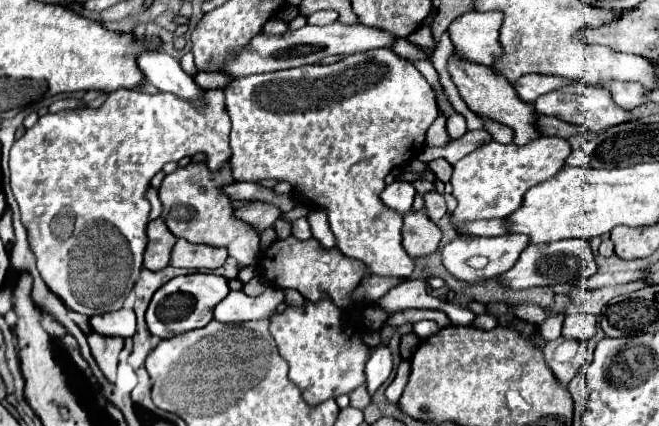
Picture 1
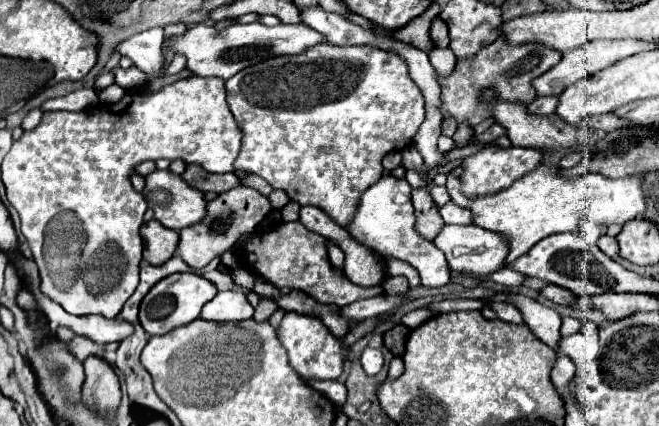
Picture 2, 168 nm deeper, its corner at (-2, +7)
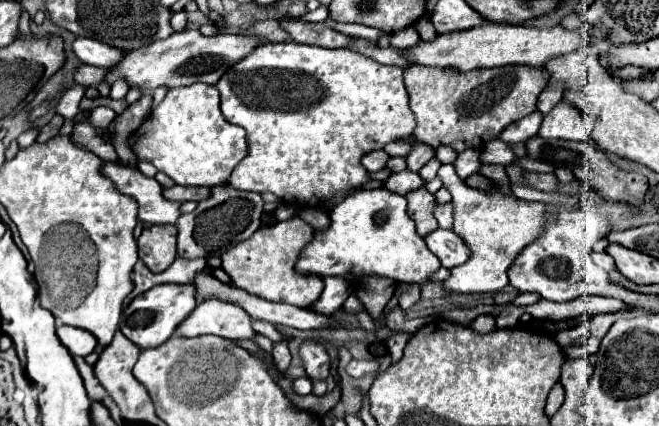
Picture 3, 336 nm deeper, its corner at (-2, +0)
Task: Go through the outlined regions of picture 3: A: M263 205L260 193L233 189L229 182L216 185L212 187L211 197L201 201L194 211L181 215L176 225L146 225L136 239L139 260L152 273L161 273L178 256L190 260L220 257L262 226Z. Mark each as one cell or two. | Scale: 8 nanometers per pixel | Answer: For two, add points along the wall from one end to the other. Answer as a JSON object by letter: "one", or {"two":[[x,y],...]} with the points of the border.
{"A":{"two":[[176,225],[176,253],[178,255]]}}

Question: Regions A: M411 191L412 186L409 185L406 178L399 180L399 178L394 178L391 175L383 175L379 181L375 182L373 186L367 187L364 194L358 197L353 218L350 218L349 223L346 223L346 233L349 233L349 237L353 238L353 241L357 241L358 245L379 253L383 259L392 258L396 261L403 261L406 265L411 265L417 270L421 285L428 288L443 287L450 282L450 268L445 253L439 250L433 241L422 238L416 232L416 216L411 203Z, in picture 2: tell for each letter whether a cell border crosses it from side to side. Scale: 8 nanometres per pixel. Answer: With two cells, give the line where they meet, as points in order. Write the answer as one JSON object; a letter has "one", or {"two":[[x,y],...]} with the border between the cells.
{"A":"one"}

